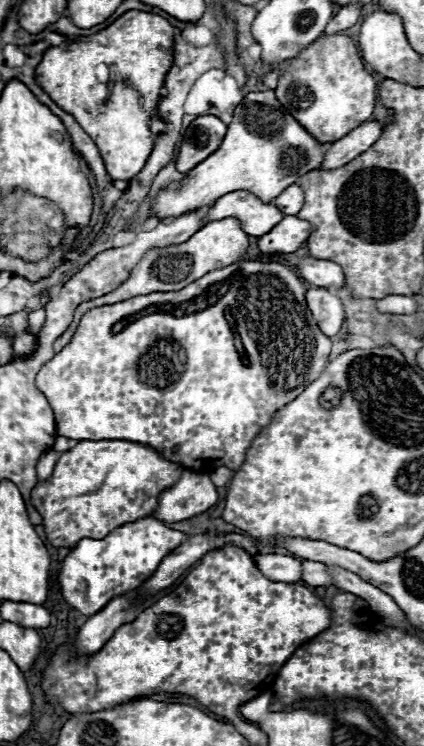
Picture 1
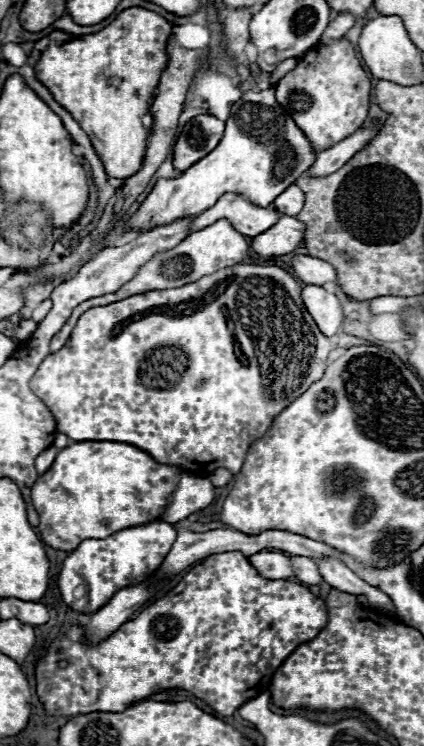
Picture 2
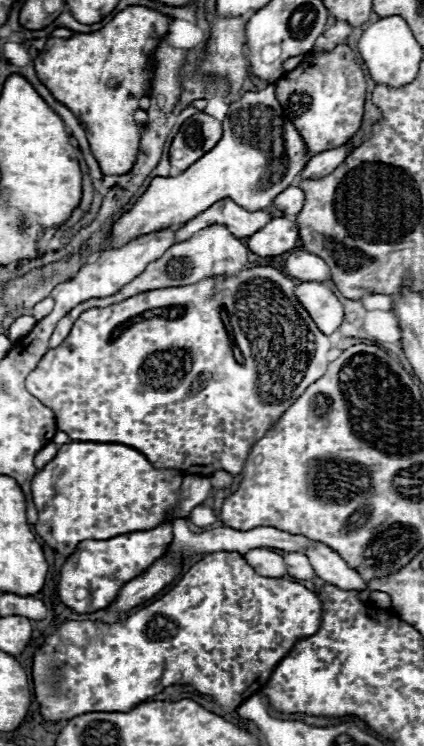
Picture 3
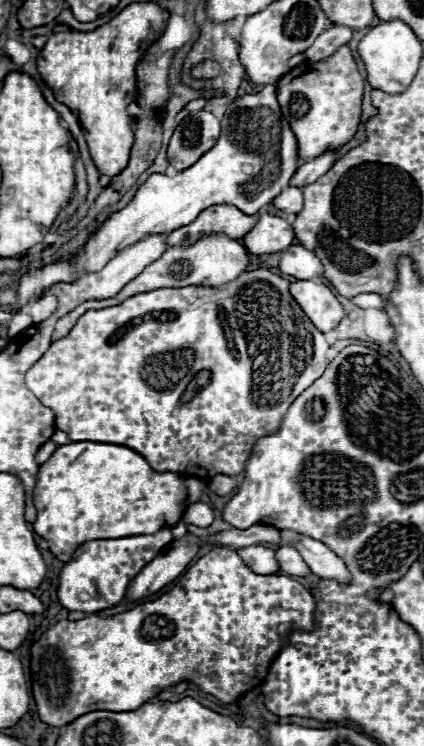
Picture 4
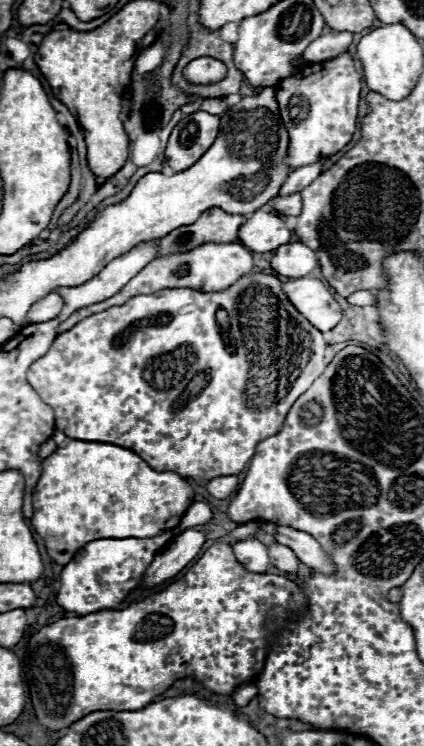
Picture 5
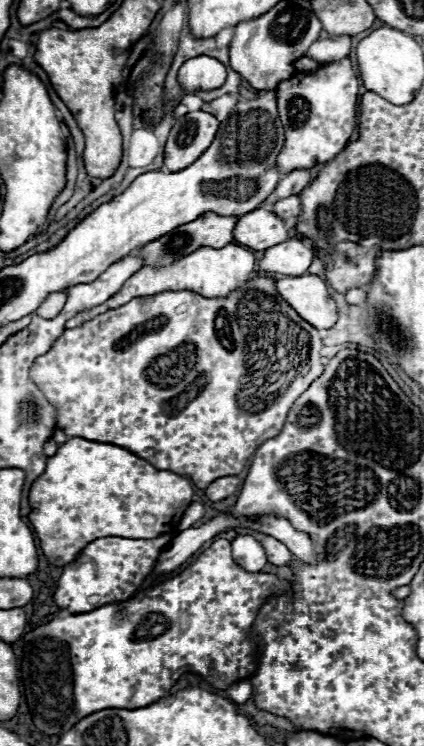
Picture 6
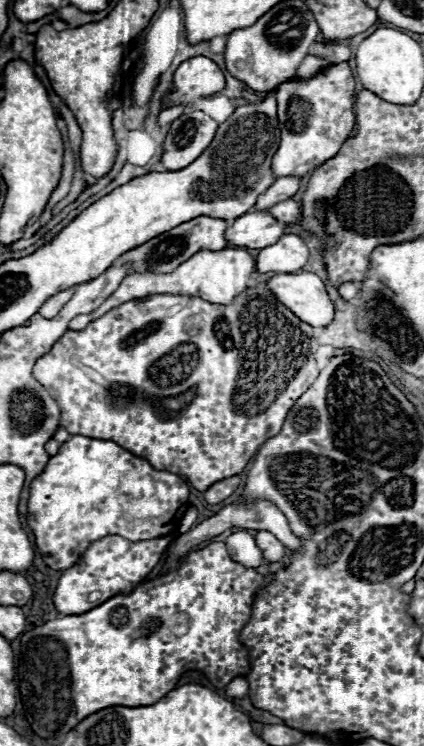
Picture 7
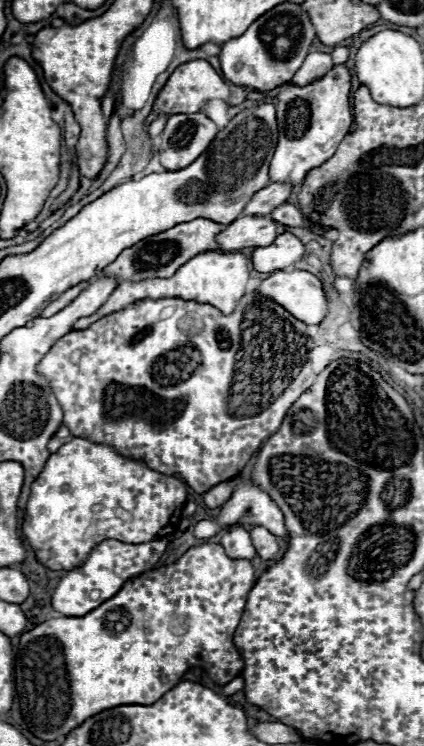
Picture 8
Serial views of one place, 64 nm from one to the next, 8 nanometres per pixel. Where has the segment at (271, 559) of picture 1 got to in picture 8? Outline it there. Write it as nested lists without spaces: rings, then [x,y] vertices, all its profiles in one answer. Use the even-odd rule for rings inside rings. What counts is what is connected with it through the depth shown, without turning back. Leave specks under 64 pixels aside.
[[[234,526],[230,532],[226,532],[222,536],[222,542],[220,542],[226,550],[226,554],[230,558],[244,558],[244,560],[252,560],[256,556],[256,550],[252,546],[252,540],[250,540],[250,534],[246,528],[242,526]]]

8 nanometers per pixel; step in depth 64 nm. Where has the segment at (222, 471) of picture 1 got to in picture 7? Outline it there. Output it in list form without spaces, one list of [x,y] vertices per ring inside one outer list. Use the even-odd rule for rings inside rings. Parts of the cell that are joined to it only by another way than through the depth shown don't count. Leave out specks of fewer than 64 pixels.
[[[232,476],[232,478],[226,478],[226,480],[220,480],[216,484],[212,484],[206,492],[204,492],[204,498],[208,504],[220,504],[222,500],[226,500],[228,496],[232,496],[232,492],[238,488],[240,484],[240,476]]]

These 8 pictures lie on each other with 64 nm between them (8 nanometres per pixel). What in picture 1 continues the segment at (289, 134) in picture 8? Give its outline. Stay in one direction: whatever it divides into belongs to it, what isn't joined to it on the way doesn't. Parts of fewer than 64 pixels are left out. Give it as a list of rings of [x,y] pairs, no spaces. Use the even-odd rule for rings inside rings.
[[[322,34],[288,62],[290,66],[280,76],[276,98],[320,144],[340,140],[340,136],[346,136],[356,124],[372,116],[378,84],[364,68],[356,44],[348,36]]]

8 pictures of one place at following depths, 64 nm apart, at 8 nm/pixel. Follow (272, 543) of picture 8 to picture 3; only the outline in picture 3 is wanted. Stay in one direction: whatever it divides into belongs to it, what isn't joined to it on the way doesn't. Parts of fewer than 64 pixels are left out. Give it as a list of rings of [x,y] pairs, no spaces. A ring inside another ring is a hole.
[[[282,552],[282,558],[290,576],[298,580],[312,580],[316,576],[308,558],[302,552]]]

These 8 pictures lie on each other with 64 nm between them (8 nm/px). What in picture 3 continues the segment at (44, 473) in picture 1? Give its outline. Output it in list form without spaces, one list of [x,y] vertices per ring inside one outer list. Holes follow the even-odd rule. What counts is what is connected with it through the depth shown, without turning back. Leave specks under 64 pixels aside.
[[[50,442],[50,444],[46,444],[38,454],[36,454],[36,460],[34,460],[34,464],[36,464],[36,468],[40,470],[40,468],[44,468],[54,456],[56,456],[56,452],[58,452],[58,446],[54,444],[54,442]]]

